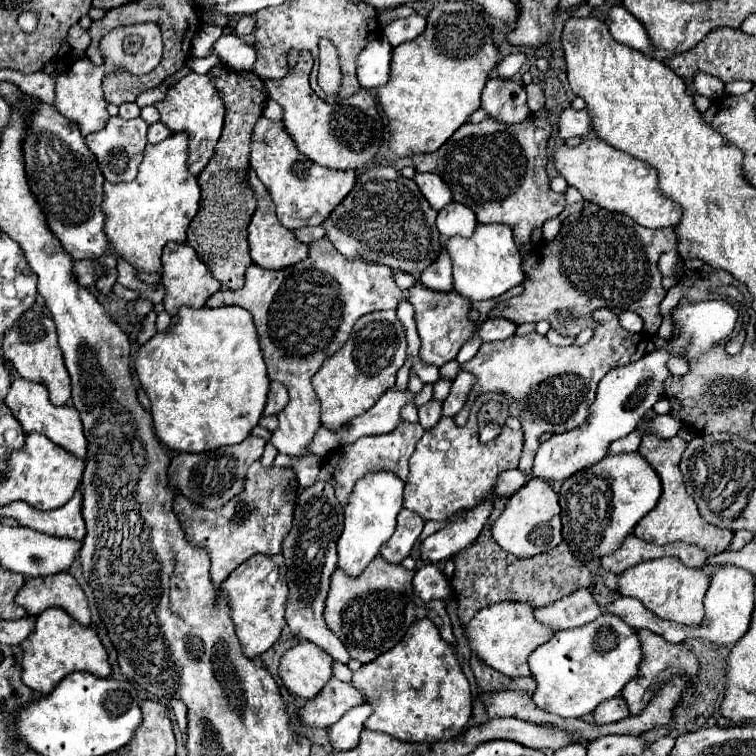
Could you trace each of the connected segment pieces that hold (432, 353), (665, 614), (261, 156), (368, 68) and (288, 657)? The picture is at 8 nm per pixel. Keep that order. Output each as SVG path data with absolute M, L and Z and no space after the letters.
M414 284L408 290L408 300L414 306L416 314L416 326L418 326L418 334L422 340L420 346L420 358L426 364L434 364L434 366L442 366L450 360L456 358L460 346L470 338L470 334L476 330L474 322L470 322L466 316L470 312L470 304L464 296L460 296L458 292L450 290L450 292L434 292L422 284Z
M658 558L650 562L636 564L618 576L618 592L622 596L638 598L650 612L662 620L672 620L684 626L698 626L702 622L704 610L702 600L708 590L710 576L696 568L686 568L678 558Z
M264 116L252 130L250 166L256 170L260 182L268 188L276 204L278 220L290 230L322 224L322 220L326 220L326 216L332 212L334 204L344 200L356 180L356 170L332 170L306 160L306 156L296 150L296 144L284 130L282 122L272 122Z
M376 38L368 42L356 60L360 86L370 90L386 84L386 80L390 78L390 58L392 46L388 38Z
M300 642L282 656L278 674L288 690L310 700L332 678L332 658L316 644Z

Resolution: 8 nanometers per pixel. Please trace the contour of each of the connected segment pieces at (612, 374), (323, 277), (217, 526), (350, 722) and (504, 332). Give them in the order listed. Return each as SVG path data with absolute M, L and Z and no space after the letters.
M654 350L634 364L610 370L598 384L596 400L590 408L586 422L576 430L552 434L550 440L540 444L532 466L532 478L566 480L580 468L588 468L590 464L602 460L602 456L606 456L608 452L608 446L614 440L630 434L646 416L646 412L650 412L650 408L664 396L662 382L670 376L670 372L666 370L666 360L666 350Z
M320 238L316 242L312 242L308 246L308 258L290 266L290 268L282 268L282 270L264 270L256 264L248 266L246 270L246 282L240 290L220 290L218 294L214 294L208 300L208 308L220 308L220 306L228 306L228 304L236 304L246 308L256 324L258 336L260 336L260 344L262 344L262 352L264 352L264 362L268 368L268 378L270 380L278 380L288 388L288 404L286 408L278 414L278 430L272 432L270 444L276 446L278 452L286 452L290 456L304 456L310 454L306 452L306 444L310 444L316 428L320 426L320 404L318 398L312 390L312 376L316 374L316 370L322 366L326 356L332 356L338 348L342 348L342 344L348 340L350 330L354 326L354 322L374 310L388 310L388 308L396 308L402 292L398 290L394 278L392 278L394 270L386 268L384 264L374 264L368 260L350 260L346 256L340 256L338 250L326 240Z
M254 462L248 468L246 484L242 494L230 500L220 510L204 510L194 506L182 494L174 498L174 512L182 522L186 540L194 546L200 546L208 552L212 560L212 584L218 588L228 574L238 568L244 560L254 554L278 554L286 532L290 530L294 496L290 490L296 486L296 478L290 470L282 468L262 468L260 462Z
M358 704L350 708L336 724L328 728L328 738L334 750L352 750L358 744L358 736L364 730L366 718L372 714L372 708L368 704Z
M488 318L484 320L484 324L480 326L478 334L484 342L496 342L496 340L506 340L510 336L514 336L516 332L516 324L506 320L506 318Z

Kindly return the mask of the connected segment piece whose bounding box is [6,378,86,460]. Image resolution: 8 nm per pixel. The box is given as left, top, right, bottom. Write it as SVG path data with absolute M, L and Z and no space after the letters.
M16 378L10 386L8 396L6 396L6 404L14 412L16 420L22 424L24 432L40 432L46 438L50 438L54 444L58 444L64 450L68 450L70 454L74 454L76 458L80 458L80 460L86 458L86 438L82 432L82 422L80 422L78 410L74 406L68 406L68 404L54 406L42 384L30 382L24 378Z

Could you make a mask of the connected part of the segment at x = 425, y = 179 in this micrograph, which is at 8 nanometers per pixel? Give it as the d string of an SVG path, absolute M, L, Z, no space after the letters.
M418 172L414 182L418 184L420 192L424 194L424 198L430 202L430 206L438 212L446 202L452 200L450 188L446 186L446 182L442 180L442 176L432 174L432 172Z

